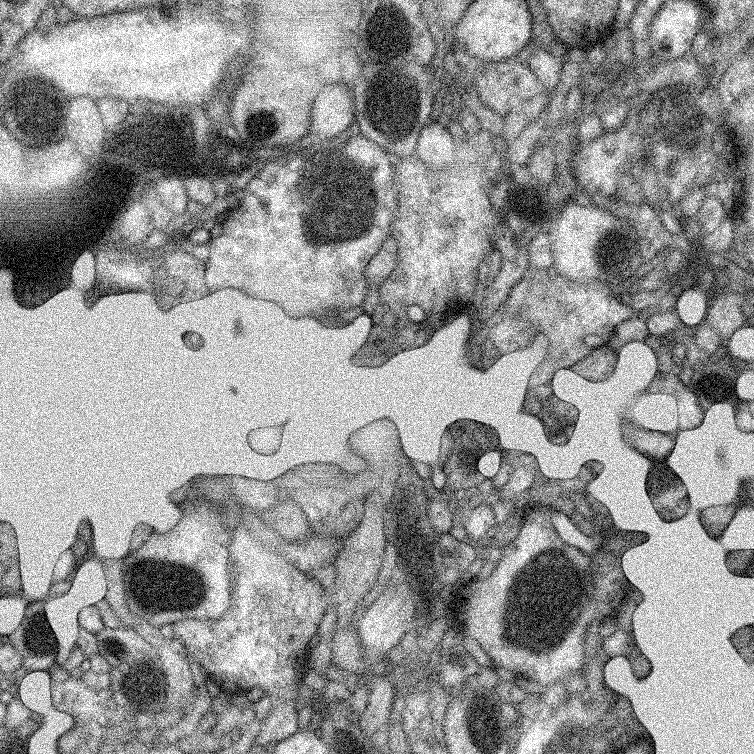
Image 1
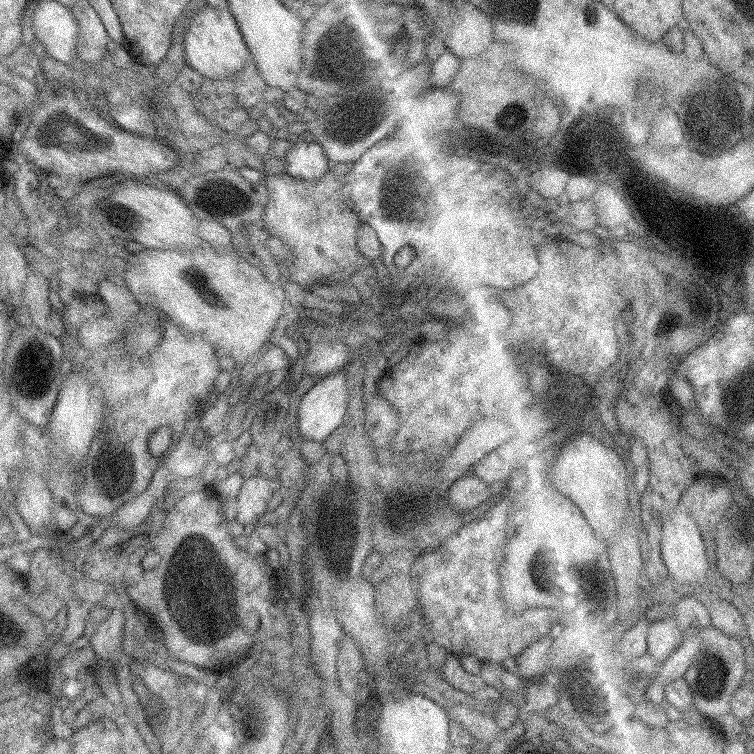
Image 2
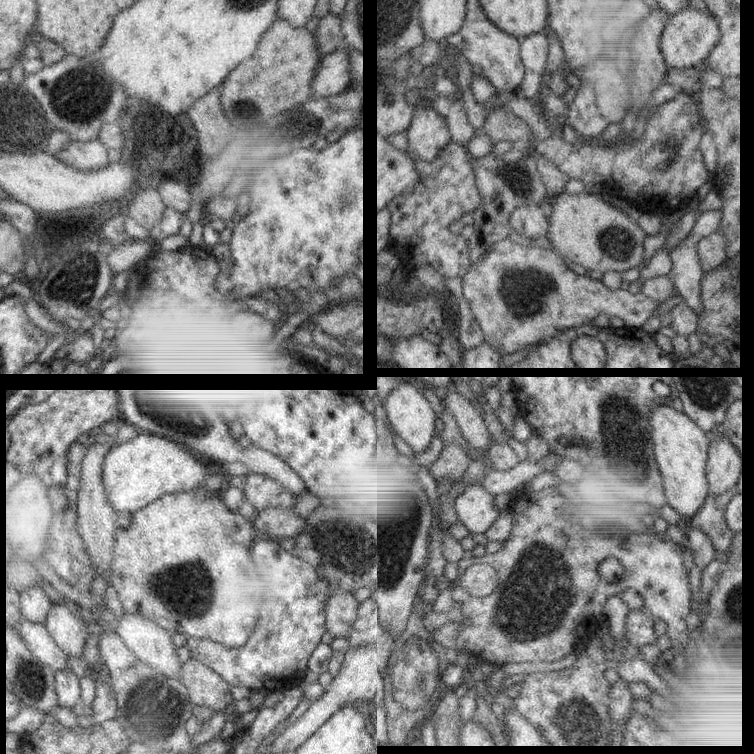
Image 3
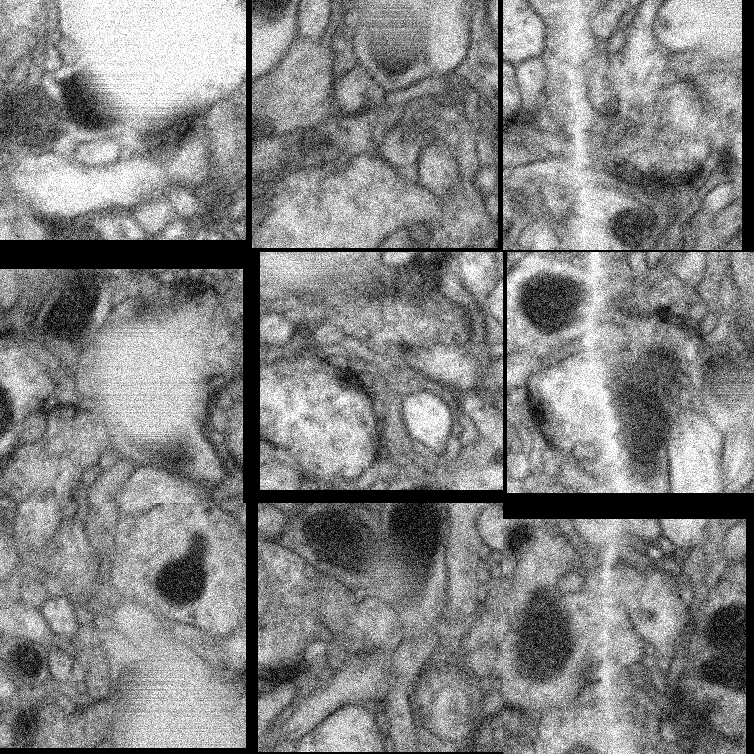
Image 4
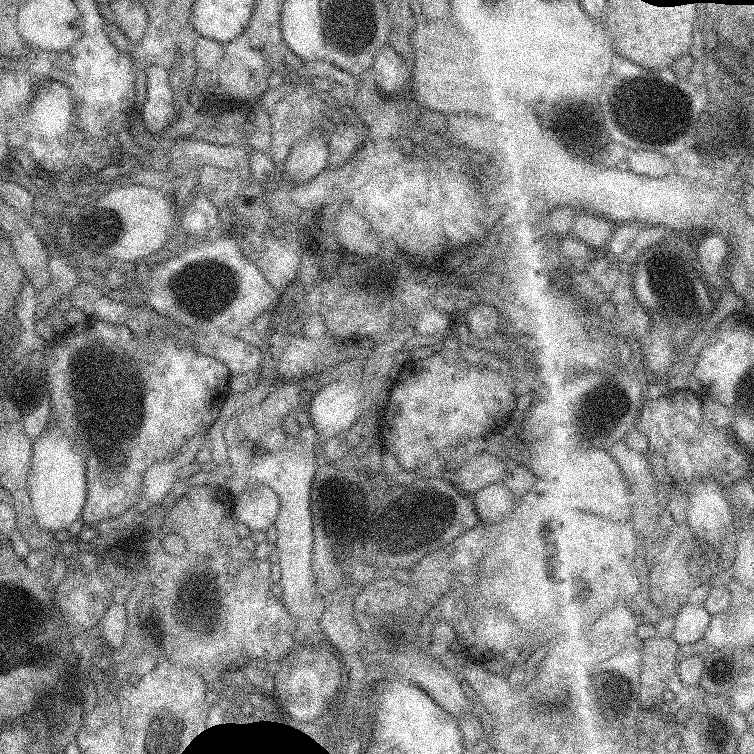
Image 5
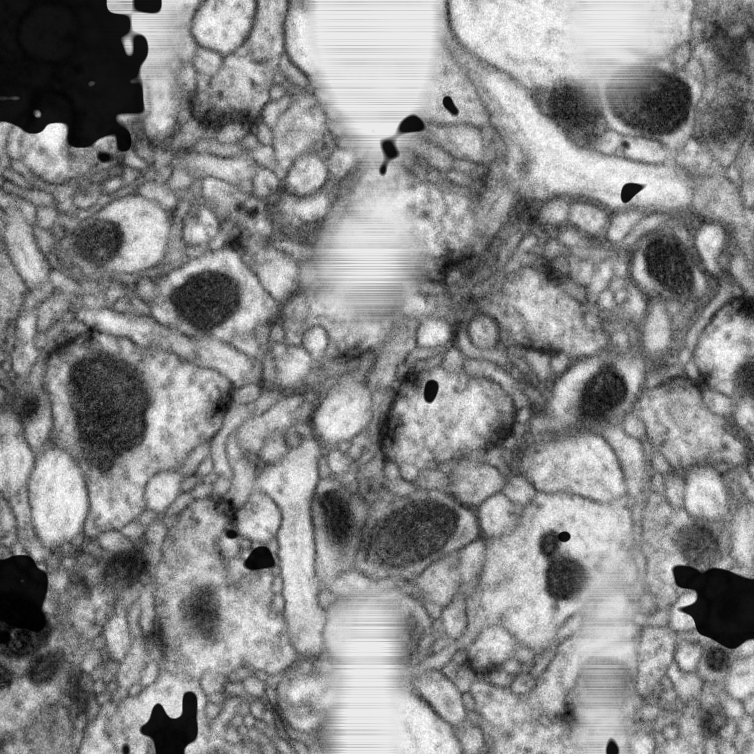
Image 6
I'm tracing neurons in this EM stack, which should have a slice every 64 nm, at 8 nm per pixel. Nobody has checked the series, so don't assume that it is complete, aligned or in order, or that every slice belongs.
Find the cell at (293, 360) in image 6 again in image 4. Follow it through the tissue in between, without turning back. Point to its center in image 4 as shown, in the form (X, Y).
(449, 365)

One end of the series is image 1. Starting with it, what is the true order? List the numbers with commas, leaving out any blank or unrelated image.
1, 2, 3, 4, 5, 6

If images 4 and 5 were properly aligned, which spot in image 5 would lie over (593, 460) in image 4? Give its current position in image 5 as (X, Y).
(164, 448)

